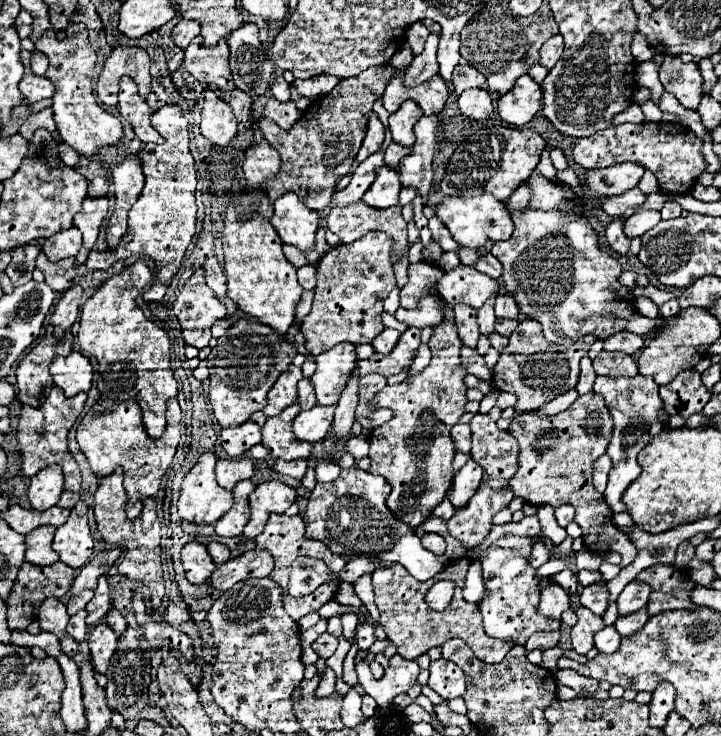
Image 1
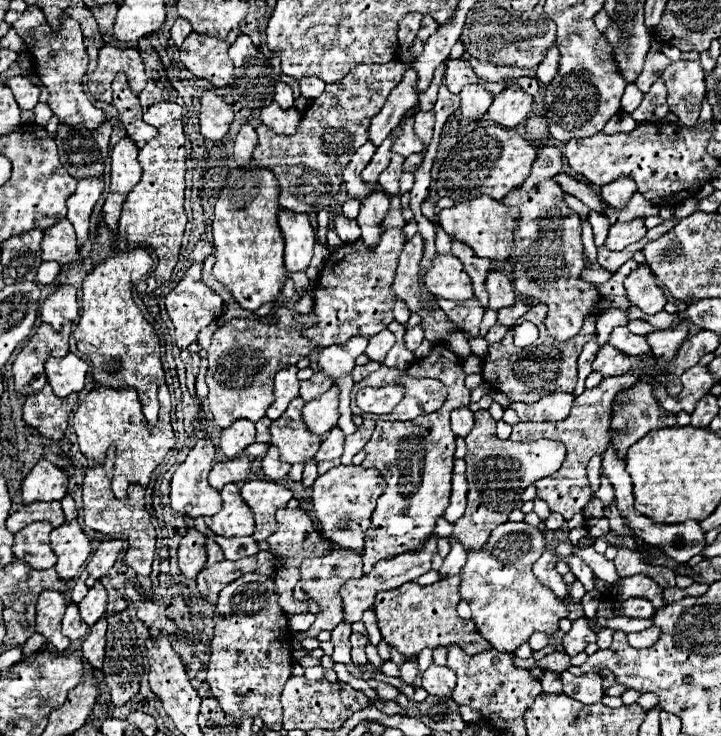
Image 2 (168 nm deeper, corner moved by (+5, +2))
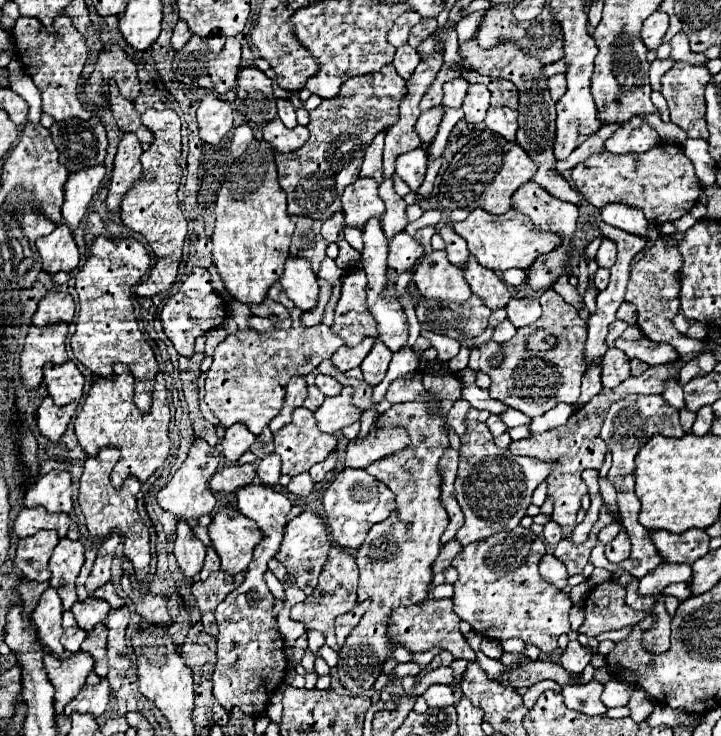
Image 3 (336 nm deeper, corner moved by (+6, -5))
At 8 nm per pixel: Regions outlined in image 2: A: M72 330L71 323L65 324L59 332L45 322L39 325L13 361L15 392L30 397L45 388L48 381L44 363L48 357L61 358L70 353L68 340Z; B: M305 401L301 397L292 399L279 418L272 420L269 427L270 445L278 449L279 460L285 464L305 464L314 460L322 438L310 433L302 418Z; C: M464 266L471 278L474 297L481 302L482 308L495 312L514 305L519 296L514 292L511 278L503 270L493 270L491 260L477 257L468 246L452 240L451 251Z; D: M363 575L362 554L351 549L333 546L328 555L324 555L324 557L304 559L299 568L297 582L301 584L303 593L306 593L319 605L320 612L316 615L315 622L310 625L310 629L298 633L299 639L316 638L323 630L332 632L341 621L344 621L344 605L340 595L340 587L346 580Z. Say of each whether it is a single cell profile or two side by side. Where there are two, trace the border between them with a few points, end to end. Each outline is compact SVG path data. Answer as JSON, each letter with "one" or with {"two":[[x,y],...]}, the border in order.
{"A":"one","B":"one","C":{"two":[[491,268],[484,282],[488,293],[488,307]]},"D":"one"}

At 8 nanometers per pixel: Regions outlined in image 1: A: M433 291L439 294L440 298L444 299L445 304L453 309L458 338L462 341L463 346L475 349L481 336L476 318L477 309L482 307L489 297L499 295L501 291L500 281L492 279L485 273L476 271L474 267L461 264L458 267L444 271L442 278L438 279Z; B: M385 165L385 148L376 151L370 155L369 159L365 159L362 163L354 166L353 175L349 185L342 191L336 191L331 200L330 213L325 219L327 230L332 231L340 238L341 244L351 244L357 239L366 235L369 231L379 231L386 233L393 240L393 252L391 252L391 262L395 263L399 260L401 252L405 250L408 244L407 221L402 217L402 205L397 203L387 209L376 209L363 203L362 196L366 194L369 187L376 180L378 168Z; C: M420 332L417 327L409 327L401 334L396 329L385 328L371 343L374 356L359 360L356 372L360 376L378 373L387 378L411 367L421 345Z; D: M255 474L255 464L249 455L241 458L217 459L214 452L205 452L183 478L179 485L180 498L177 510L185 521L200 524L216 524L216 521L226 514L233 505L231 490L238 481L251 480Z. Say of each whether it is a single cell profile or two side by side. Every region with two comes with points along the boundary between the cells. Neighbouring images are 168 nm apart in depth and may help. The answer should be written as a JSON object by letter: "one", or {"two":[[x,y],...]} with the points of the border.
{"A":{"two":[[451,306],[455,302],[465,302],[476,309]]},"B":{"two":[[361,200],[347,204],[335,204],[332,207]]},"C":{"two":[[401,334],[389,353],[384,355],[375,352]]},"D":{"two":[[217,459],[214,466],[215,479],[221,486],[230,490]]}}

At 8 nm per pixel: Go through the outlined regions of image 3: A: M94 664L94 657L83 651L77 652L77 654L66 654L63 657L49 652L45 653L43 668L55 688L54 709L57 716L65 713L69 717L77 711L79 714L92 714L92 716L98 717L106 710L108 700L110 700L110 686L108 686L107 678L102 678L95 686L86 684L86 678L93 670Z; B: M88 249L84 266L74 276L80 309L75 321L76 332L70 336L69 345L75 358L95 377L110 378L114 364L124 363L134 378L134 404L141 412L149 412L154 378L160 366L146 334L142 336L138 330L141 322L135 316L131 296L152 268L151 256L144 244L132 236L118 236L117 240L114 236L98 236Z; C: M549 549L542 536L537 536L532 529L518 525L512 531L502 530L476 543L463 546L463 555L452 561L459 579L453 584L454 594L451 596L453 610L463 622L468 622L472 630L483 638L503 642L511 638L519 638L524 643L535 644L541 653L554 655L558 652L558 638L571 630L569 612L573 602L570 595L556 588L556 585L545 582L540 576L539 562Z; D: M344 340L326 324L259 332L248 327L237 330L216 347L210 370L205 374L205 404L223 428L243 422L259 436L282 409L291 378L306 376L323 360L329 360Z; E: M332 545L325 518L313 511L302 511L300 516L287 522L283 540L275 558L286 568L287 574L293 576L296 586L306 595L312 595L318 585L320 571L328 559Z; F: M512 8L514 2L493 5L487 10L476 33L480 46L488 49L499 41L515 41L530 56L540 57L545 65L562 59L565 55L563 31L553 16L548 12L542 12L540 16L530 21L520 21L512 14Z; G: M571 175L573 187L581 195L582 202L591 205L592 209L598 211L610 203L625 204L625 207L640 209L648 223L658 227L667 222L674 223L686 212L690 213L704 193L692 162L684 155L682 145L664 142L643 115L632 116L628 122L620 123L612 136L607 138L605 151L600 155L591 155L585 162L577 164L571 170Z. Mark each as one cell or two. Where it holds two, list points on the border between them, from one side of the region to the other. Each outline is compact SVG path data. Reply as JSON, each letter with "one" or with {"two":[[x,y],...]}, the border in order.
{"A":{"two":[[85,682],[77,694],[64,707],[65,712]]},"B":"one","C":"one","D":"one","E":"one","F":"one","G":{"two":[[663,142],[658,143],[650,150],[640,153],[612,153],[605,151]]}}

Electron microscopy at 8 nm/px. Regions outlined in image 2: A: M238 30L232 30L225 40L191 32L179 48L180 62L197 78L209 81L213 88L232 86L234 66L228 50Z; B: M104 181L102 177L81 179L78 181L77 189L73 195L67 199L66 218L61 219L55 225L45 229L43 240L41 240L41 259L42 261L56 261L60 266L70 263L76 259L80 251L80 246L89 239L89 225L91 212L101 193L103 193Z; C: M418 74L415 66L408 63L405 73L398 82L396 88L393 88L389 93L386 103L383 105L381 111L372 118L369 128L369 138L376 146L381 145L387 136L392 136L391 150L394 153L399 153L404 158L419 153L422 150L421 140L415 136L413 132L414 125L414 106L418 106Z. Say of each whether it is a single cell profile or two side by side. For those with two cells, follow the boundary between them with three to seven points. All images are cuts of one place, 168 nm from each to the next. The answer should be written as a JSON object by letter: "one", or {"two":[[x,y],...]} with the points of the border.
{"A":"one","B":{"two":[[66,218],[73,228],[76,243],[79,246]]},"C":{"two":[[412,111],[409,110],[400,119],[390,131],[390,135]]}}

